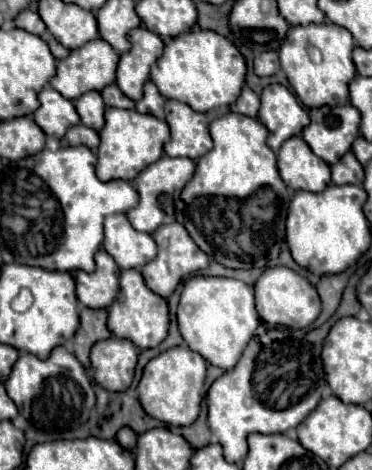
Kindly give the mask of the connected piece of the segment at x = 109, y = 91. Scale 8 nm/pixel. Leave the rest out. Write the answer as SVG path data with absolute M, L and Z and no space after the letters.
M110 84L110 86L106 86L100 94L102 94L106 106L116 106L116 108L134 108L134 100L130 100L128 96L124 96L122 90L118 88L118 84Z

